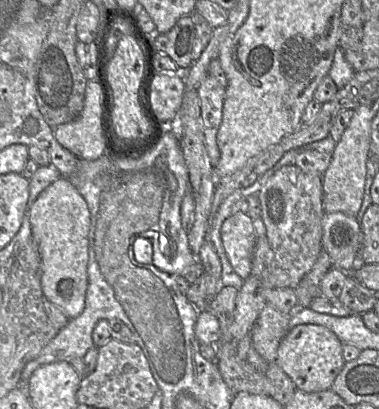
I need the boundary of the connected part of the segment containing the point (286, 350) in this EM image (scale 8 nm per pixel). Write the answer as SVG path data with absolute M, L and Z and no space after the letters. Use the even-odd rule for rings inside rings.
M301 324L290 329L282 339L276 363L292 379L296 389L310 393L331 389L345 361L342 343L335 333L321 325Z

